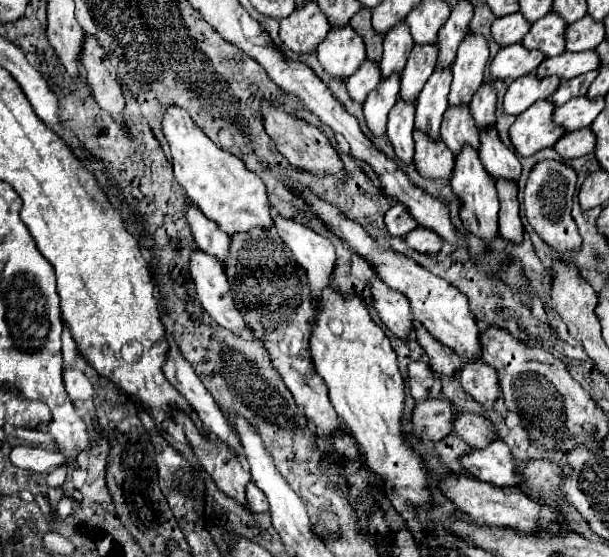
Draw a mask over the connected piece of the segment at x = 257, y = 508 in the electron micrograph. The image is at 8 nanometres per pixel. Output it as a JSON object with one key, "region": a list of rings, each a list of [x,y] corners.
{"region":[[[253,481],[247,485],[247,503],[249,503],[247,509],[251,513],[263,513],[263,511],[269,509],[269,503],[265,501],[265,493],[257,491],[255,485],[253,485]]]}

